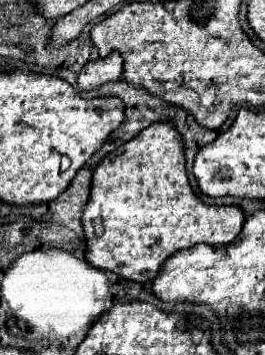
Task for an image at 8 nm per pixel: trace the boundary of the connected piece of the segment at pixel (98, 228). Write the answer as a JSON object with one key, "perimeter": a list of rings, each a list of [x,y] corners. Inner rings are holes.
{"perimeter":[[[150,125],[150,127],[146,127],[136,139],[130,139],[130,141],[124,143],[120,149],[112,151],[110,155],[106,155],[106,157],[100,161],[100,165],[96,167],[94,177],[92,177],[90,199],[88,199],[88,203],[86,203],[84,211],[82,211],[82,219],[80,219],[80,221],[82,221],[82,227],[84,227],[84,235],[86,235],[86,259],[88,259],[88,263],[92,263],[92,265],[96,265],[96,267],[100,267],[100,269],[114,271],[116,275],[120,275],[120,277],[126,279],[126,281],[146,283],[146,281],[152,281],[152,279],[158,275],[160,265],[162,265],[170,255],[174,255],[176,251],[194,247],[194,245],[198,245],[198,243],[206,243],[206,245],[214,245],[214,247],[216,247],[216,245],[228,245],[228,243],[232,243],[232,241],[238,237],[238,233],[240,233],[240,229],[242,229],[242,223],[244,223],[244,213],[242,213],[236,205],[222,205],[222,207],[218,207],[218,205],[206,205],[206,203],[202,203],[202,201],[194,195],[194,191],[192,191],[190,183],[188,183],[188,177],[186,177],[186,169],[184,169],[184,149],[182,149],[182,147],[184,147],[184,145],[182,145],[182,141],[180,141],[180,133],[176,133],[176,129],[172,129],[172,125]]]}

